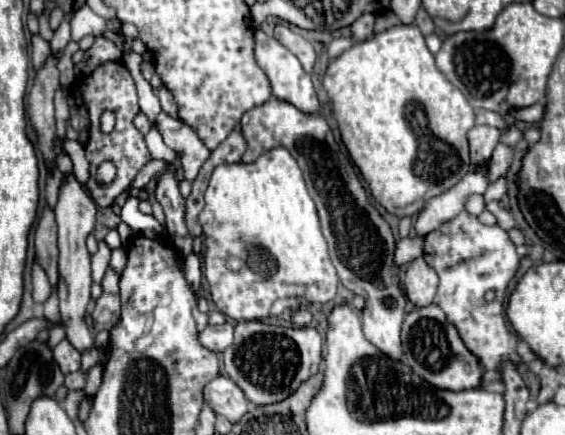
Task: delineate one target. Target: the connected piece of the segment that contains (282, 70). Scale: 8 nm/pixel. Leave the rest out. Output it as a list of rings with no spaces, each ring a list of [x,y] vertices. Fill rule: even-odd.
[[[263,30],[255,32],[255,60],[261,66],[261,70],[269,76],[275,98],[287,100],[289,104],[293,104],[295,108],[299,108],[301,112],[307,112],[307,114],[317,114],[319,112],[319,100],[317,100],[315,88],[313,88],[311,76],[303,70],[301,62],[281,42],[267,36]]]

